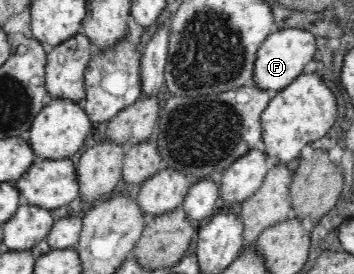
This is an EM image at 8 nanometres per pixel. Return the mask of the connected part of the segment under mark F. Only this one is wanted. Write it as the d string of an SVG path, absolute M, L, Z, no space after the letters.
M301 29L275 30L259 47L254 63L254 75L251 85L259 90L279 93L303 73L305 65L313 60L316 53L316 40L309 31Z

